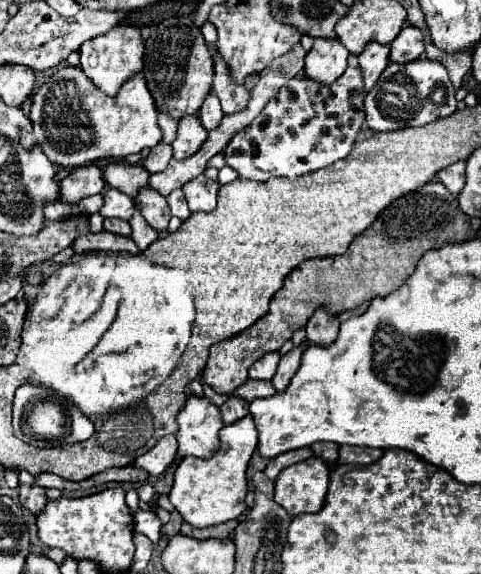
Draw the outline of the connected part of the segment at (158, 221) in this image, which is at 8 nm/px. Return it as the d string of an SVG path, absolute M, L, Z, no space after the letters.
M144 186L138 196L136 196L138 208L142 212L142 216L146 218L146 222L156 228L158 232L166 232L168 220L170 220L170 206L166 196L162 196L158 190Z

